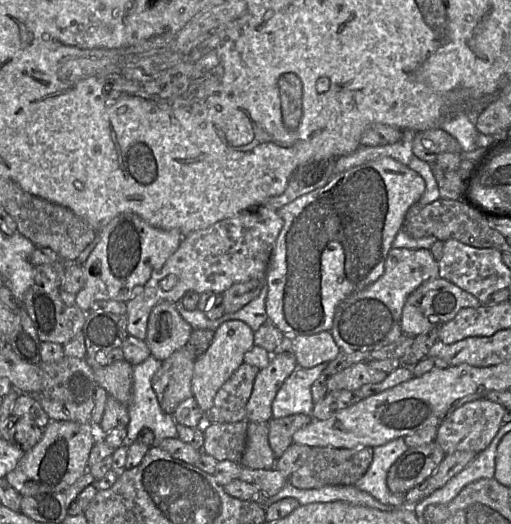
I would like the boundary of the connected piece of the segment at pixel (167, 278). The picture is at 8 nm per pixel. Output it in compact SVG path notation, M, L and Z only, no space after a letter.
M260 205L240 212L234 217L217 222L206 229L195 231L184 236L178 249L170 256L163 267L153 273L145 285L136 291L126 302L128 335L140 340L145 340L149 314L153 307L161 302L175 304L180 301L187 292L196 292L199 294L214 292L221 295L231 286L238 283L250 280L265 281L269 260L282 227L283 220L278 212Z

